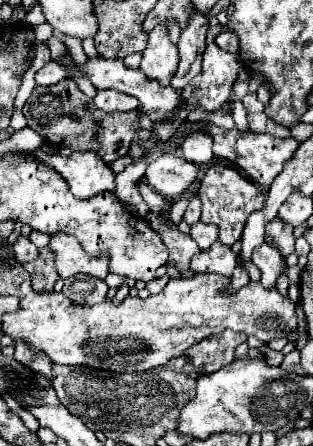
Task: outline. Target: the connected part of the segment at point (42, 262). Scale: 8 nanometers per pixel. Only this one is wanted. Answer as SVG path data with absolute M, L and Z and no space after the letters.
M46 246L38 250L38 258L24 264L24 270L32 274L32 286L36 290L54 290L54 284L58 280L58 272L54 266L54 252Z

